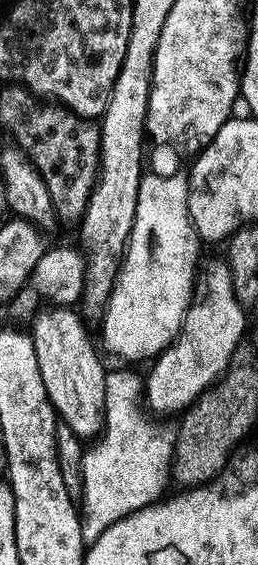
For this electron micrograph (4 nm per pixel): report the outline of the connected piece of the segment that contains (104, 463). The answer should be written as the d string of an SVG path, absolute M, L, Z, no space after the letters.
M111 369L106 375L106 391L104 392L104 408L106 420L100 435L102 454L92 457L83 464L83 500L80 503L82 519L82 541L89 544L96 541L109 526L116 524L124 516L136 512L145 506L153 506L167 493L166 481L172 478L172 463L174 460L175 435L170 434L158 422L153 422L142 411L144 408L144 382L130 370Z

